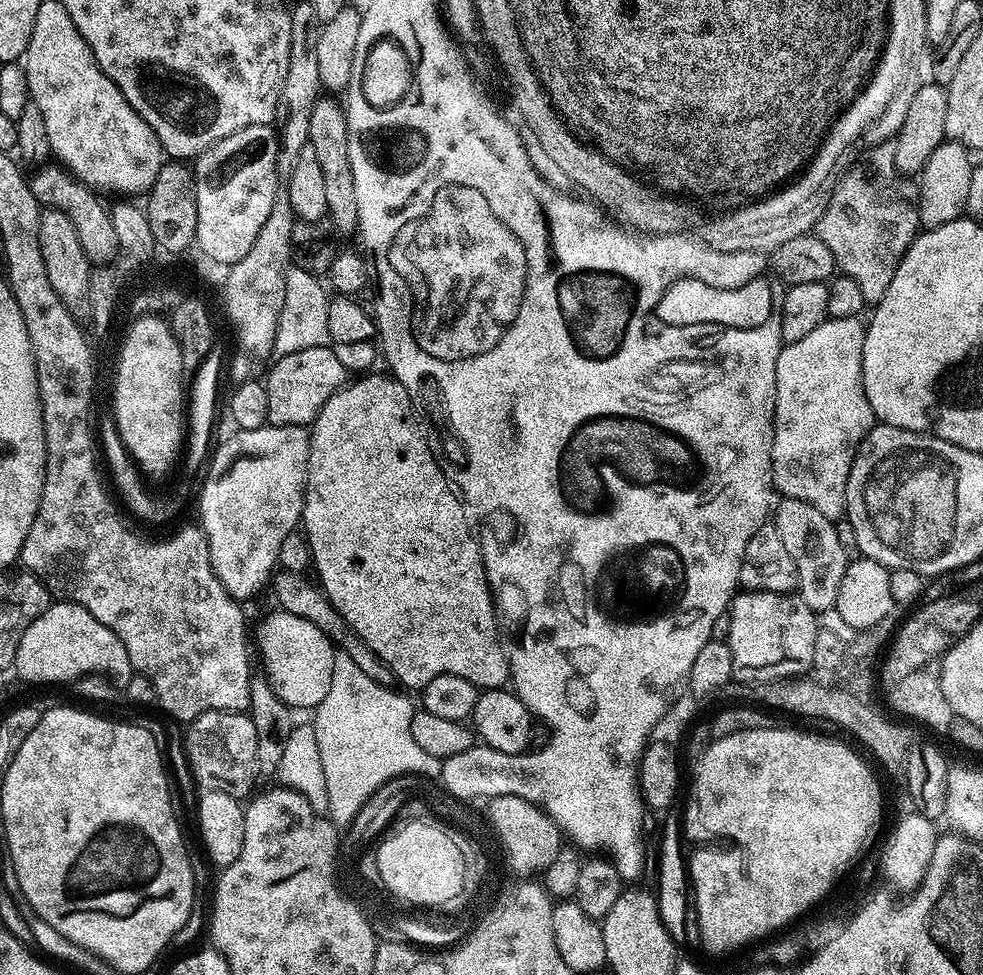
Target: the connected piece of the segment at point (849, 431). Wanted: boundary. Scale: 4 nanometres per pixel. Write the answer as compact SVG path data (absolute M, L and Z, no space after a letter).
M859 316L824 320L822 326L806 334L806 338L784 344L776 363L776 420L772 424L772 482L775 491L781 497L814 506L822 518L833 522L845 515L846 486L852 460L860 450L864 435L877 423L864 393L862 378L865 327L865 321Z

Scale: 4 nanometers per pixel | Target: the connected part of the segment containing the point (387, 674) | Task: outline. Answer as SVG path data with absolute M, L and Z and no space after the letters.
M278 572L273 575L272 587L274 586L274 594L278 602L277 607L286 613L295 614L300 618L313 622L317 626L320 635L329 638L332 643L337 646L339 651L349 655L353 659L353 663L357 664L358 670L364 671L365 675L369 675L371 679L379 684L391 685L394 677L387 666L377 658L377 655L370 650L370 646L358 638L355 631L348 626L345 619L338 614L336 607L329 602L327 596L317 585L310 585L301 576L290 575L285 572Z

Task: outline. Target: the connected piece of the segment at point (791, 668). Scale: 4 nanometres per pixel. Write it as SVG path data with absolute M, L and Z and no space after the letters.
M740 590L733 595L726 615L730 618L726 643L734 654L733 681L765 684L768 680L803 677L804 671L812 668L817 613L798 594Z

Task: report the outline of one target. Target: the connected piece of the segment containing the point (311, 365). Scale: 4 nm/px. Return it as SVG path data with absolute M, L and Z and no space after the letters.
M324 344L279 357L267 369L267 376L268 380L266 379L264 389L266 398L270 398L268 424L271 426L298 426L299 424L308 426L316 419L322 406L326 406L329 398L338 389L344 387L350 373L342 366L342 362L338 362L335 347Z

